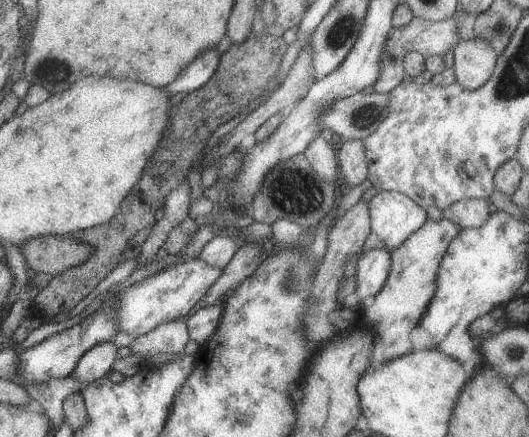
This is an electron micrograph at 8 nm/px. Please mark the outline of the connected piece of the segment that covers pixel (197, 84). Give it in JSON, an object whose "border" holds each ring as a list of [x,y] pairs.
{"border":[[[210,48],[210,50],[202,52],[192,64],[180,72],[174,82],[166,84],[162,87],[162,90],[166,90],[168,96],[172,97],[182,92],[190,93],[201,88],[216,72],[216,68],[220,64],[220,58],[220,52],[216,48]]]}

